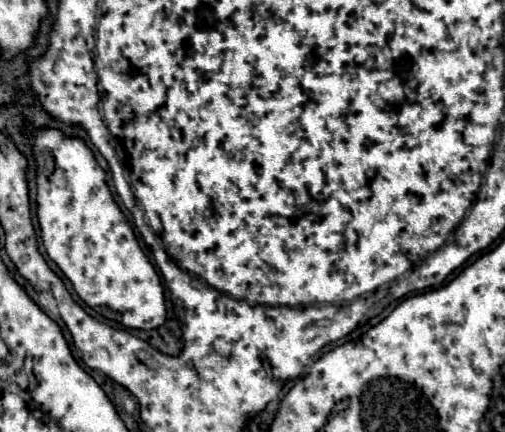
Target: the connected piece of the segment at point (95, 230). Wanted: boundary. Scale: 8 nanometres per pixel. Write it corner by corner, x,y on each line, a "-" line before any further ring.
31,130
33,150
49,152
55,172
37,174
37,216
43,246
49,258
71,280
79,298
105,318
115,318
125,328
153,330
166,321
161,280
141,252
123,212
113,202
105,172
81,140
71,140
59,130

